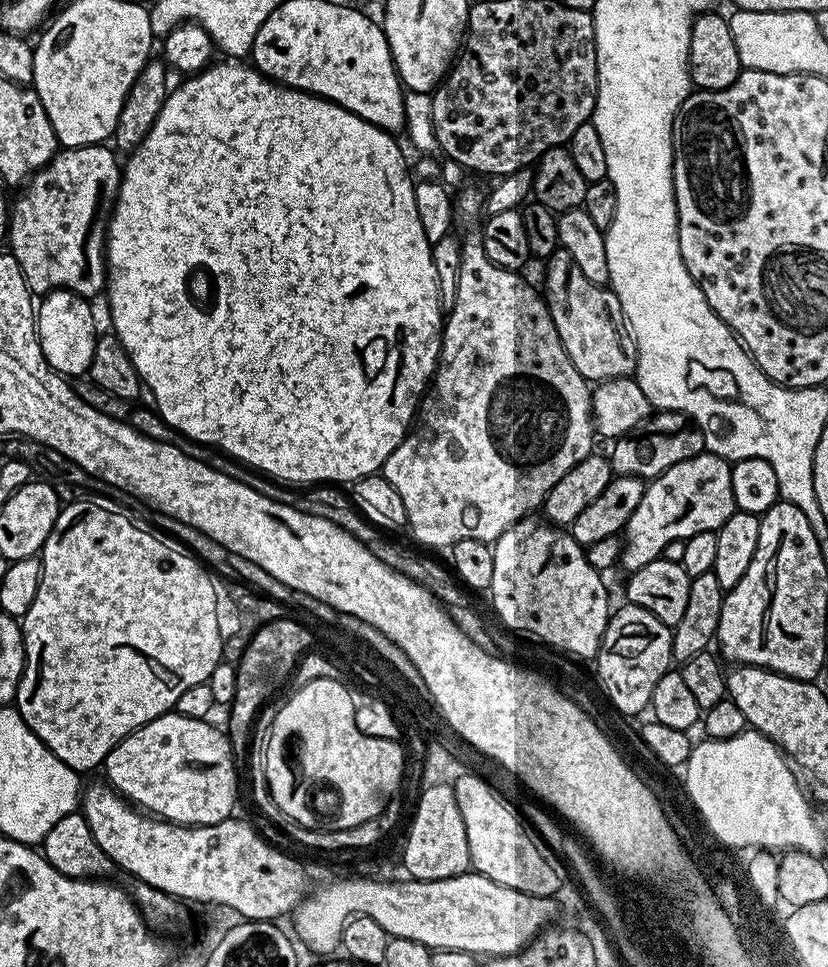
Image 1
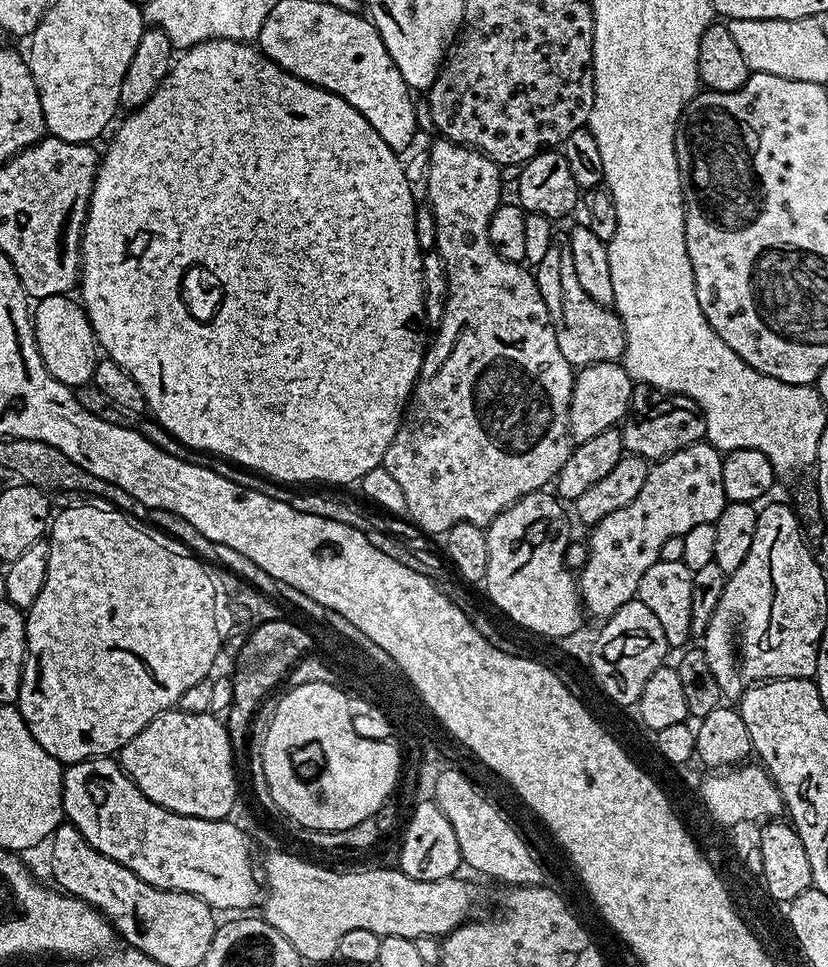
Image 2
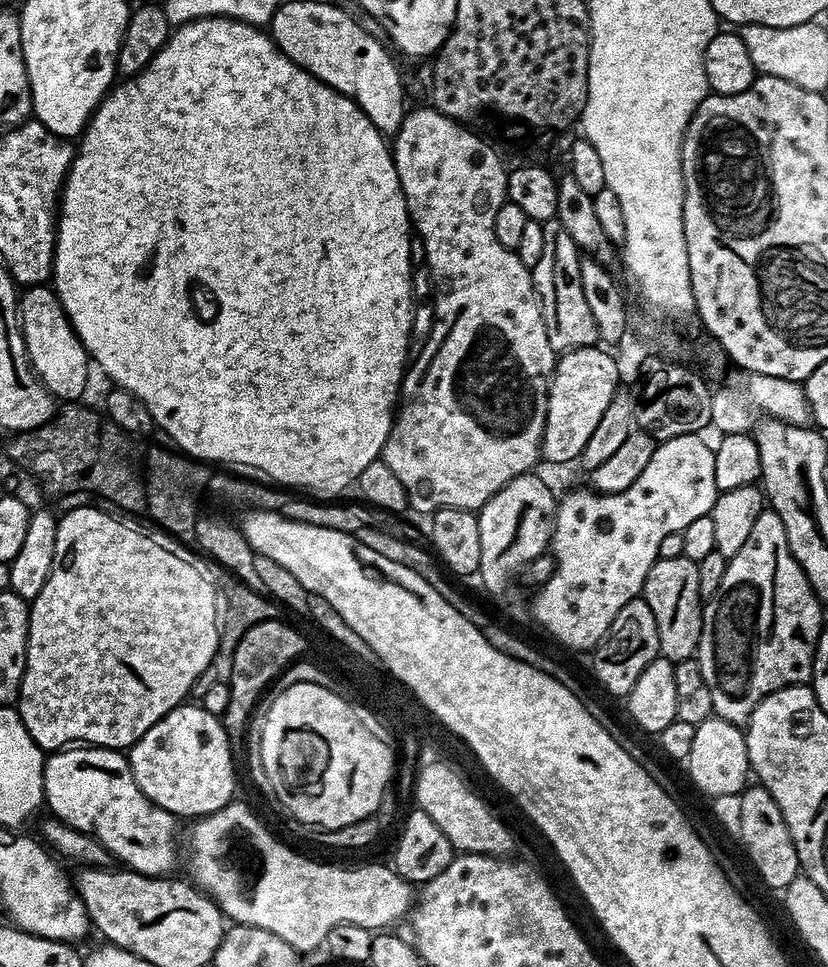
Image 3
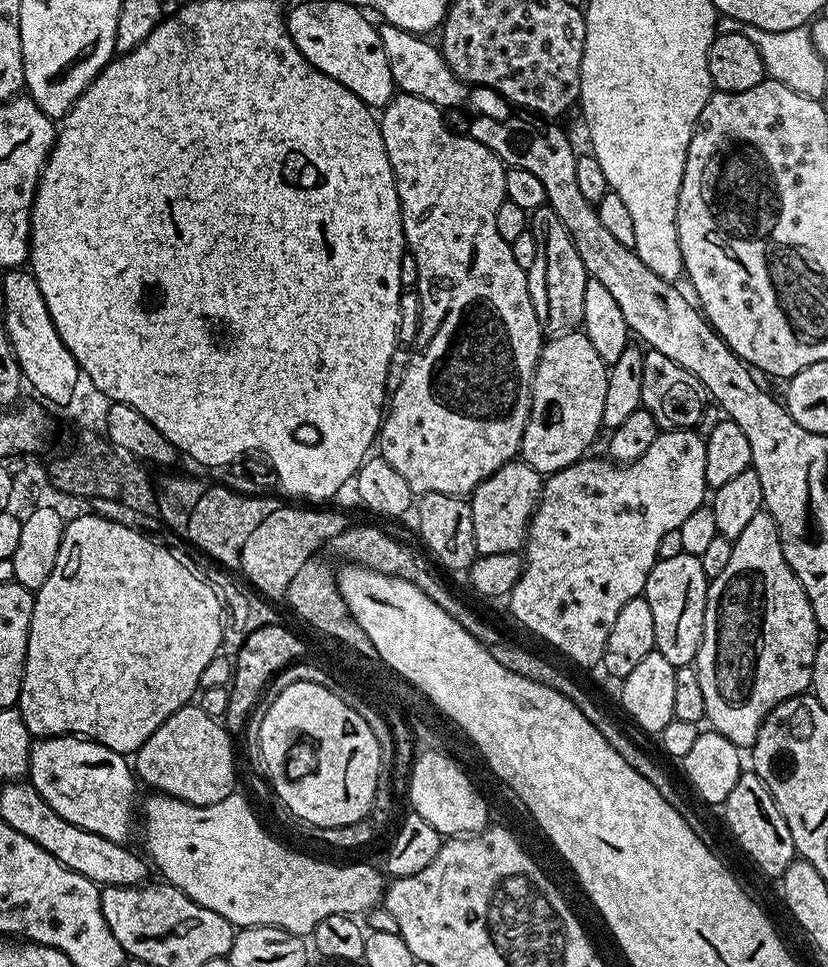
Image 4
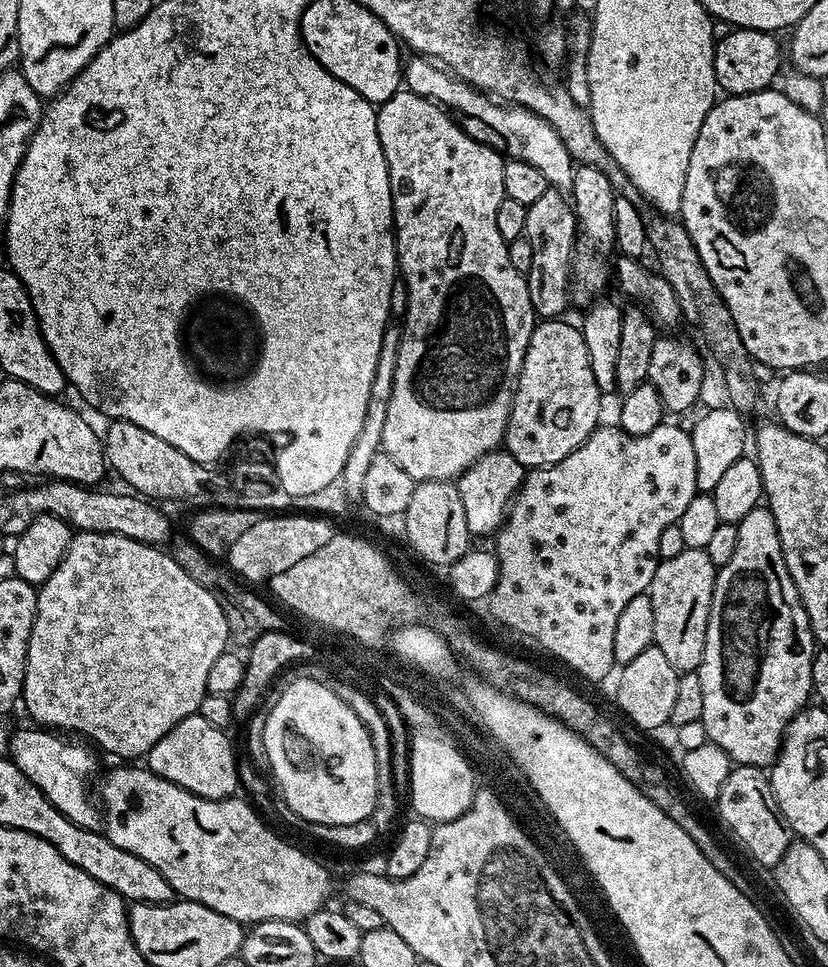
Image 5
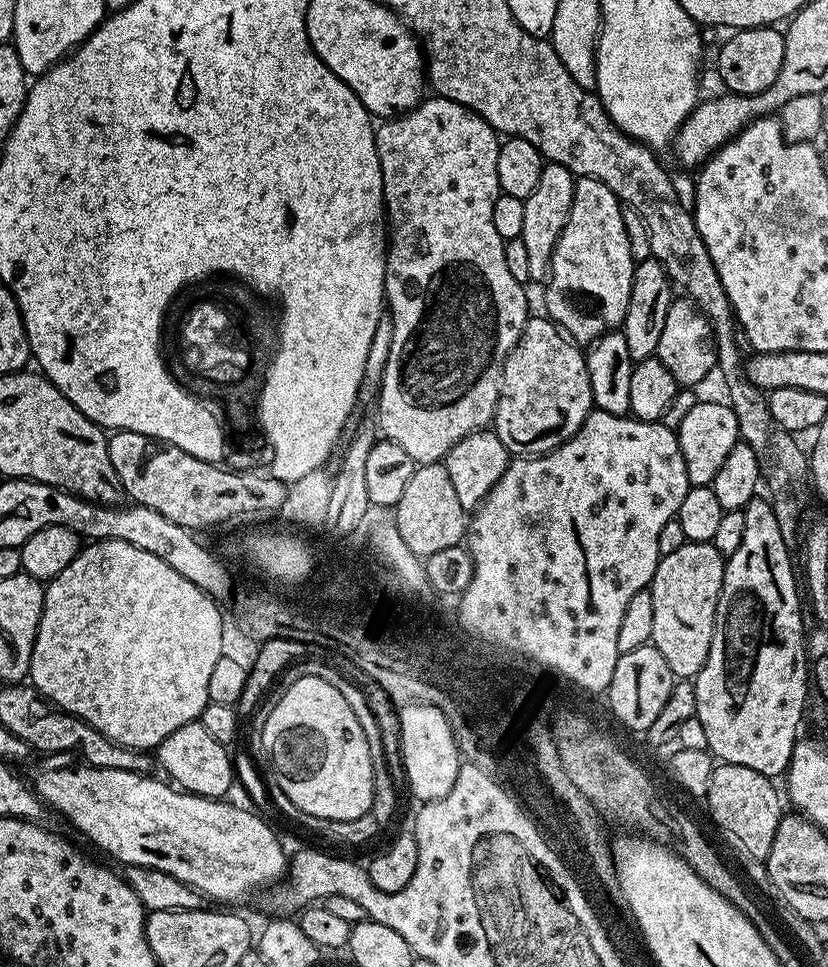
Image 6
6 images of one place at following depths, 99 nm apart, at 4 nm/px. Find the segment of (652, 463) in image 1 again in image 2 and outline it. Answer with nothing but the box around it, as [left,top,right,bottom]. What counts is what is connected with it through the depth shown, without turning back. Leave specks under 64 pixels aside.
[622,384,706,462]

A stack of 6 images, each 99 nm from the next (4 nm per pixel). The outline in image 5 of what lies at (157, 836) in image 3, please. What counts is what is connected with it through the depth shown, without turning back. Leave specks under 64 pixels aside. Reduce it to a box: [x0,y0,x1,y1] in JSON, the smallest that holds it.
[7,726,102,829]

